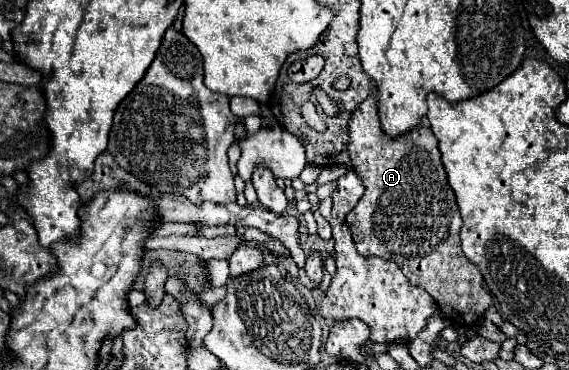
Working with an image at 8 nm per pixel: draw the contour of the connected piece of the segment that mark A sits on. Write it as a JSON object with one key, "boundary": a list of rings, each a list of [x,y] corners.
{"boundary":[[[373,97],[353,111],[347,129],[351,167],[365,187],[357,207],[347,215],[357,253],[395,261],[409,283],[425,289],[435,299],[447,321],[463,327],[481,323],[493,299],[483,287],[479,269],[461,251],[461,215],[447,183],[433,131],[427,125],[419,125],[397,139],[387,137],[381,133]]]}

